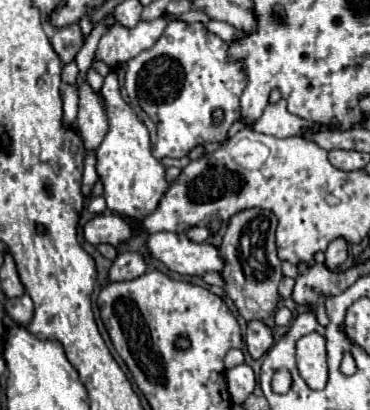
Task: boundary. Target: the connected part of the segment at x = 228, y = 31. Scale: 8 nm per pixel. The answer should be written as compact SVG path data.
M218 20L208 22L208 24L206 24L206 28L208 28L210 32L214 32L214 34L218 34L224 42L238 40L238 36L244 36L244 32L242 32L242 30L236 30L234 26L230 26L230 24L226 24L226 22L218 22Z

